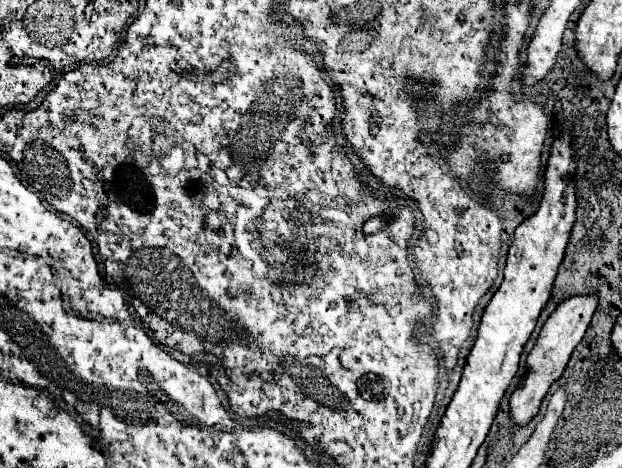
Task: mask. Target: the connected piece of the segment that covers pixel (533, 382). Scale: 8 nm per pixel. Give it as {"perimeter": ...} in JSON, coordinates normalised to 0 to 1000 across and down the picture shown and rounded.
{"perimeter":[[[952,628],[952,632],[920,632],[907,645],[900,645],[897,658],[875,688],[871,709],[868,709],[855,752],[846,765],[846,782],[849,782],[846,808],[842,808],[839,825],[833,825],[826,833],[826,842],[820,846],[820,897],[823,897],[826,910],[849,906],[865,885],[868,859],[875,855],[881,829],[904,803],[904,795],[907,795],[907,786],[916,769],[920,748],[929,739],[929,731],[936,726],[949,684],[952,684],[952,671],[955,671],[958,654],[961,654],[958,628]]]}

